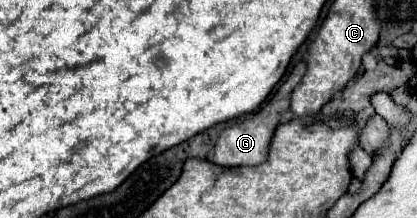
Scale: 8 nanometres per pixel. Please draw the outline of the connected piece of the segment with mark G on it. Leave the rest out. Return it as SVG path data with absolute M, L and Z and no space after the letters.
M300 61L296 63L296 67L292 69L292 73L288 75L288 79L280 85L280 89L264 103L264 107L250 115L250 117L244 117L240 119L238 123L226 127L218 141L216 141L216 149L214 149L214 155L212 155L212 161L218 163L218 165L226 165L226 167L240 167L240 165L258 165L266 159L268 155L268 145L270 145L270 139L272 139L272 133L276 129L276 125L280 123L280 115L282 111L286 111L290 107L290 93L292 89L298 85L298 81L302 79L302 75L306 73L306 63Z

